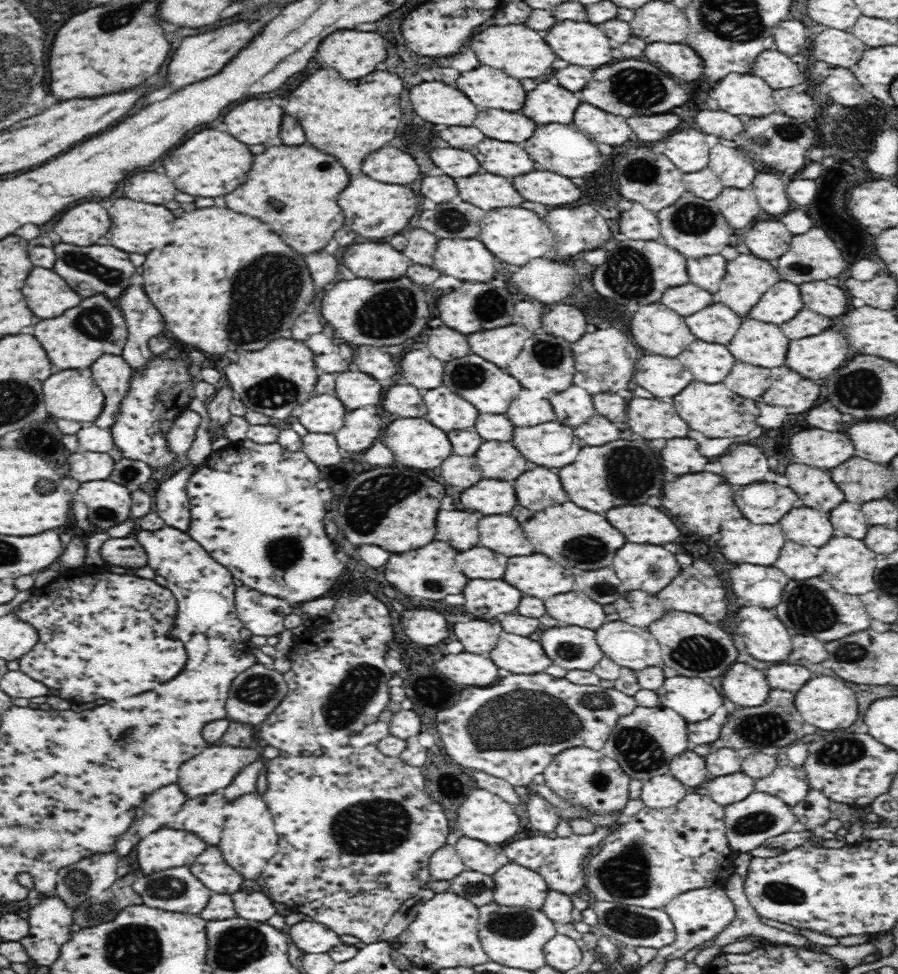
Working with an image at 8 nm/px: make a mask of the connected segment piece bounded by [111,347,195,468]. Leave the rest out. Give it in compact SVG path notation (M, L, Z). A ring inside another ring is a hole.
M173 347L162 356L154 355L143 373L132 372L130 390L111 429L114 442L122 450L123 456L143 460L152 468L166 466L176 458L174 453L168 451L166 432L178 415L188 409L188 402L195 397L186 365L184 350ZM164 356L171 356L173 359Z

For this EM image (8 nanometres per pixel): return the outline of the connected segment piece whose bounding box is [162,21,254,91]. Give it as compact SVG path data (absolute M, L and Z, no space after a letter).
M238 21L214 31L184 37L167 66L162 88L168 87L177 91L189 84L218 74L222 66L228 64L232 56L236 56L236 52L242 50L254 38L254 32L250 32L248 25L248 22Z

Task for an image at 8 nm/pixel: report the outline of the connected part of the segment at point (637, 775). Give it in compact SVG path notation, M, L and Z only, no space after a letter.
M637 706L630 715L617 721L601 752L616 760L632 779L645 781L669 773L671 761L687 749L687 723L682 716L667 707Z

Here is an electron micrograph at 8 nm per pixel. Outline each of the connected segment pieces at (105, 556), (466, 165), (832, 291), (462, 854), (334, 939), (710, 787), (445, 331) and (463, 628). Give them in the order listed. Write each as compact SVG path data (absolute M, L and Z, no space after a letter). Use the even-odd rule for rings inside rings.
M133 535L123 538L110 538L99 547L99 554L105 564L128 570L137 570L147 566L145 548Z
M438 148L430 154L430 158L450 178L466 178L480 172L478 160L470 152L458 148Z
M824 280L808 282L799 286L802 292L802 302L824 316L838 318L844 312L848 312L848 298L846 292L838 286L832 286Z
M459 837L455 847L462 862L469 870L481 872L486 876L493 876L508 862L506 855L499 854L481 840Z
M301 920L288 925L285 933L302 953L322 954L341 943L340 935L325 924L312 920Z
M740 771L734 774L710 777L704 786L708 795L725 807L728 804L744 800L754 791L755 779Z
M446 326L432 330L432 334L428 336L428 350L444 362L471 354L467 336Z
M470 620L470 622L456 622L454 626L456 638L464 644L466 652L490 652L496 648L496 642L502 634L502 627L499 622L492 620Z

